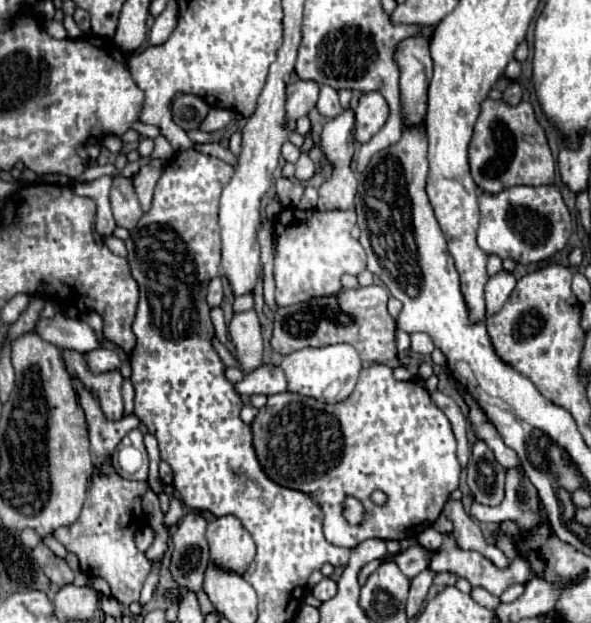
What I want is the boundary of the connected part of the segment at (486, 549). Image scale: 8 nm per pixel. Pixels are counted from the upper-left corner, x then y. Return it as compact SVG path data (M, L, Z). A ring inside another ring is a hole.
M449 501L445 504L443 512L453 523L453 533L459 547L479 551L481 555L491 559L497 567L507 567L511 563L511 559L505 559L505 555L501 555L501 551L497 551L495 545L485 543L479 525L463 511L461 501Z

